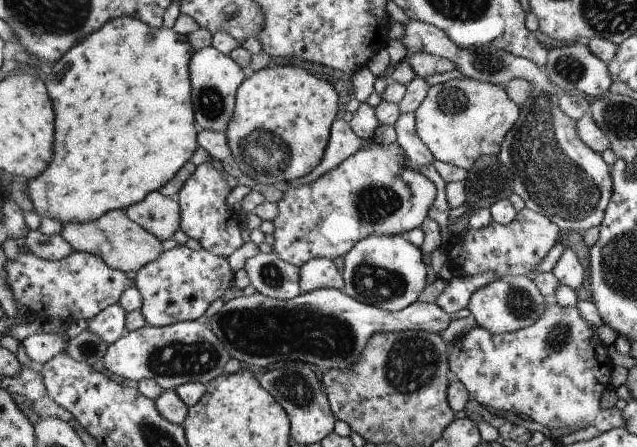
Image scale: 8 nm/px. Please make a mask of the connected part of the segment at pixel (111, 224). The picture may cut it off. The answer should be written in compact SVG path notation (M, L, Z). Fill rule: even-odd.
M113 210L87 224L66 222L62 225L64 227L61 235L71 244L73 251L97 254L110 267L121 269L122 272L138 272L164 252L163 242L138 223L131 221L124 210Z

